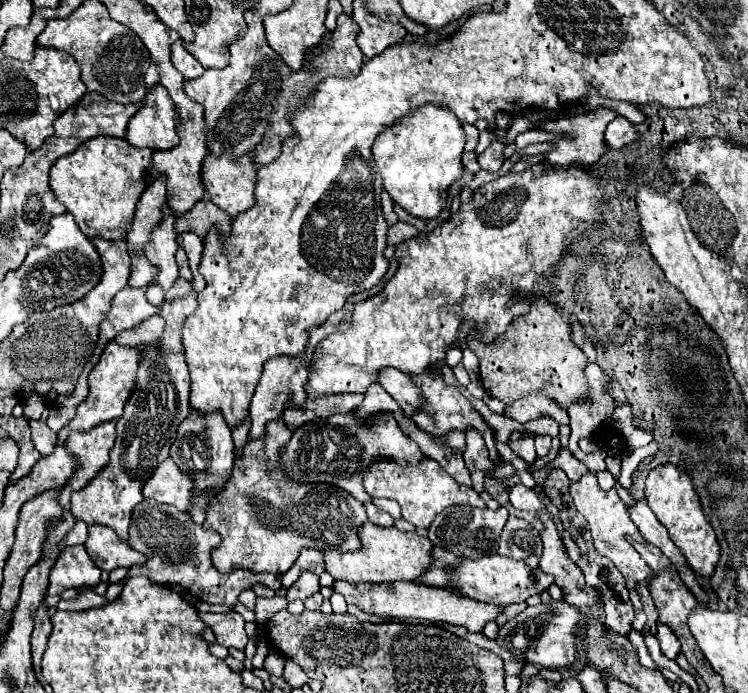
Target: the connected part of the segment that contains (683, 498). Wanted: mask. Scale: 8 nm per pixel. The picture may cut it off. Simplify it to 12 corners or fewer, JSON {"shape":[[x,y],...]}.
{"shape":[[658,465],[646,503],[702,577],[720,543],[688,471]]}

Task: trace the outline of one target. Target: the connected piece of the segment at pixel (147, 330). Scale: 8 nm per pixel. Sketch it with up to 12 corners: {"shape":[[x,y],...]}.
{"shape":[[153,315],[138,327],[120,332],[120,345],[140,345],[156,341],[165,321]]}

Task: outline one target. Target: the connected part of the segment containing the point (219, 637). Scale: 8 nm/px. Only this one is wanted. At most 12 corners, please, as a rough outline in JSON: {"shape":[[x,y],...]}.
{"shape":[[200,613],[216,643],[244,649],[248,635],[238,613]]}

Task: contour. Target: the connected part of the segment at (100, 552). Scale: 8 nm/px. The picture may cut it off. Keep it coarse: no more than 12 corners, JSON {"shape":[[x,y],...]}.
{"shape":[[92,525],[84,547],[108,573],[144,565],[110,527]]}

